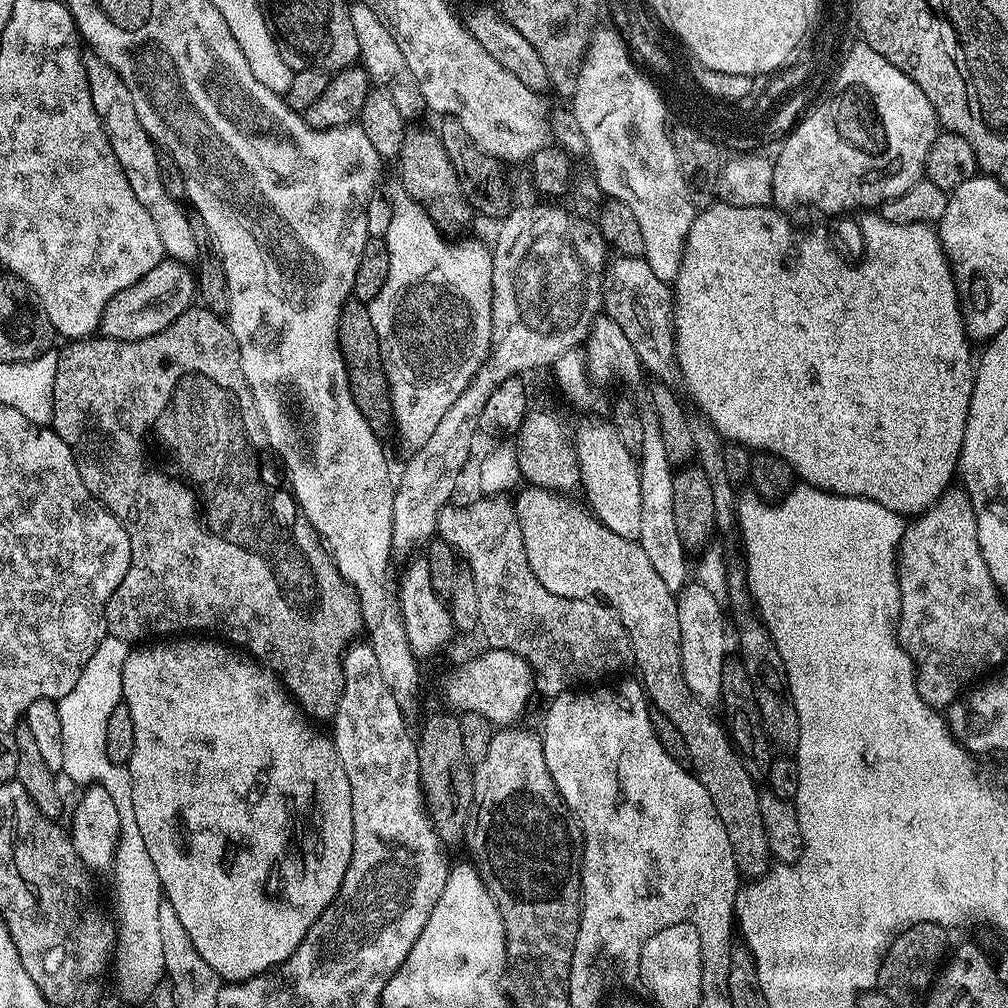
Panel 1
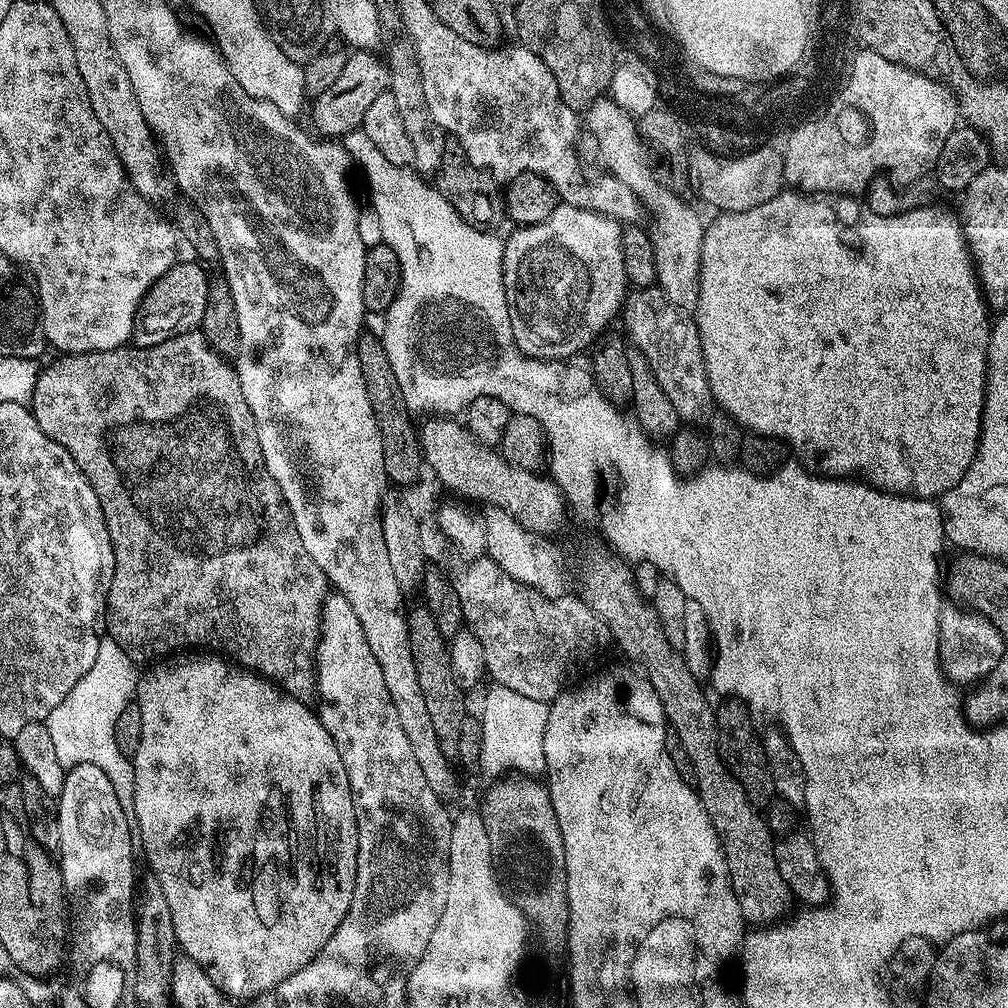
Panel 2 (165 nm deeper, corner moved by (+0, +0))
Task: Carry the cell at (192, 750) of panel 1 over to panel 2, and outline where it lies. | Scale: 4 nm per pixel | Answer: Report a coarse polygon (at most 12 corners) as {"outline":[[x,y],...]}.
{"outline":[[216,654],[136,681],[138,844],[247,1002],[350,910],[319,715]]}

